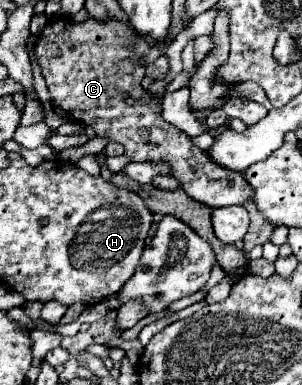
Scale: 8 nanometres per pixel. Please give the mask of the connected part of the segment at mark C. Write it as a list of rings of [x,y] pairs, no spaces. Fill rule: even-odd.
[[[58,18],[42,30],[34,56],[40,64],[52,102],[60,106],[70,120],[94,126],[98,136],[108,136],[110,140],[120,142],[132,162],[154,160],[170,164],[172,174],[184,192],[210,208],[234,206],[252,200],[254,190],[242,174],[214,164],[200,148],[196,148],[188,134],[160,118],[162,108],[158,100],[148,104],[138,102],[134,106],[124,102],[128,96],[136,100],[142,98],[140,82],[146,74],[146,66],[138,64],[138,60],[146,50],[150,50],[146,40],[138,38],[128,24],[122,24],[116,18],[108,22],[88,18],[80,24],[70,18]],[[58,54],[62,54],[62,58],[56,58]]]

